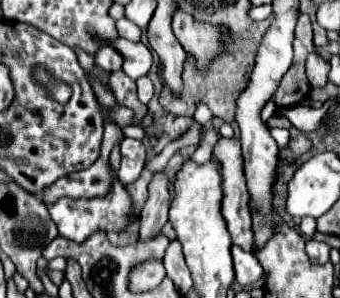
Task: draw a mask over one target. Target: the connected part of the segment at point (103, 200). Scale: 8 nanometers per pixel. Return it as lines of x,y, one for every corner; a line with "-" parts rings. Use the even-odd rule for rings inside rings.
111,166
111,174
113,174
113,184
105,196
97,196
97,198
89,198
89,200
61,198
59,202
55,202
49,208
51,218
57,224
61,236
65,236
67,240
73,240
77,244
83,244
89,236
93,236
93,232
121,232
135,222
133,220
133,200
131,200
129,192
125,190
125,186
121,184
121,180
117,178
117,172
113,166

